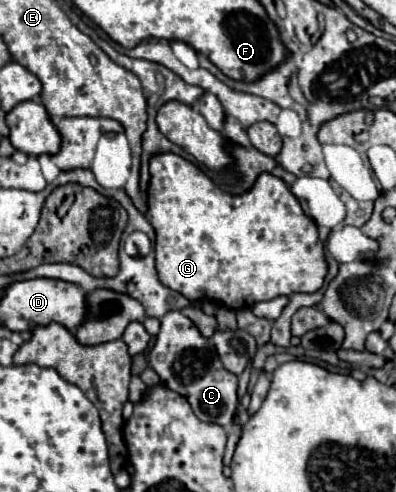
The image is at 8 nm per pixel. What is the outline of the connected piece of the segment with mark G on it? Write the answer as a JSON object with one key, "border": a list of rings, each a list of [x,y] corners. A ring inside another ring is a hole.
{"border":[[[173,153],[153,157],[149,171],[149,221],[157,233],[157,271],[165,287],[191,301],[215,301],[231,309],[251,307],[279,295],[293,295],[299,291],[315,293],[321,289],[327,275],[327,263],[323,243],[317,237],[317,225],[303,213],[297,197],[293,197],[291,189],[281,179],[263,173],[249,193],[231,197],[215,187],[199,167]]]}

